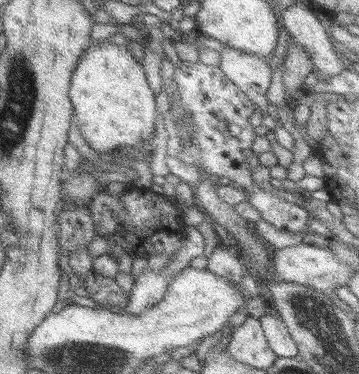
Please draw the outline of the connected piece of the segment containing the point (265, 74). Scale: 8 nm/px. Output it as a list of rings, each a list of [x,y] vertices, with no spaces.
[[[224,46],[219,51],[220,71],[252,102],[257,111],[263,113],[269,104],[266,100],[272,73],[269,63],[266,59],[231,47]]]

